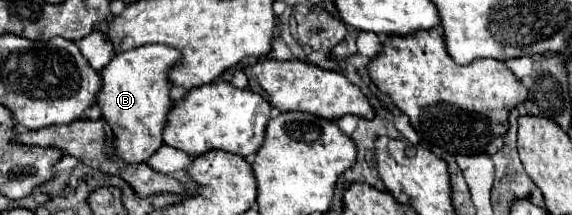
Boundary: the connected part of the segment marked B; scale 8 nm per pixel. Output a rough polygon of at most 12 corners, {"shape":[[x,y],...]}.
{"shape":[[145,44],[103,70],[117,152],[147,162],[173,108],[177,48]]}

